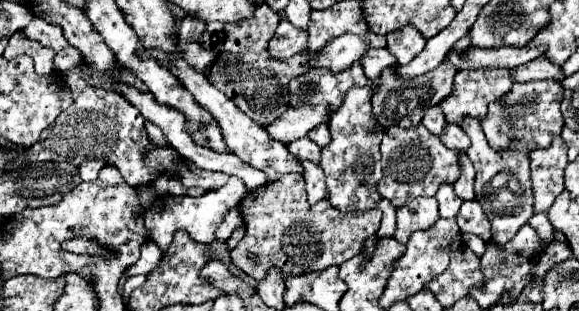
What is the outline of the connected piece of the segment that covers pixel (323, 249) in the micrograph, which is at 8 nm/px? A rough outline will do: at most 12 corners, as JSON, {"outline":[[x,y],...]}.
{"outline":[[282,175],[240,203],[230,259],[262,281],[338,267],[376,235],[380,209],[310,205]]}

